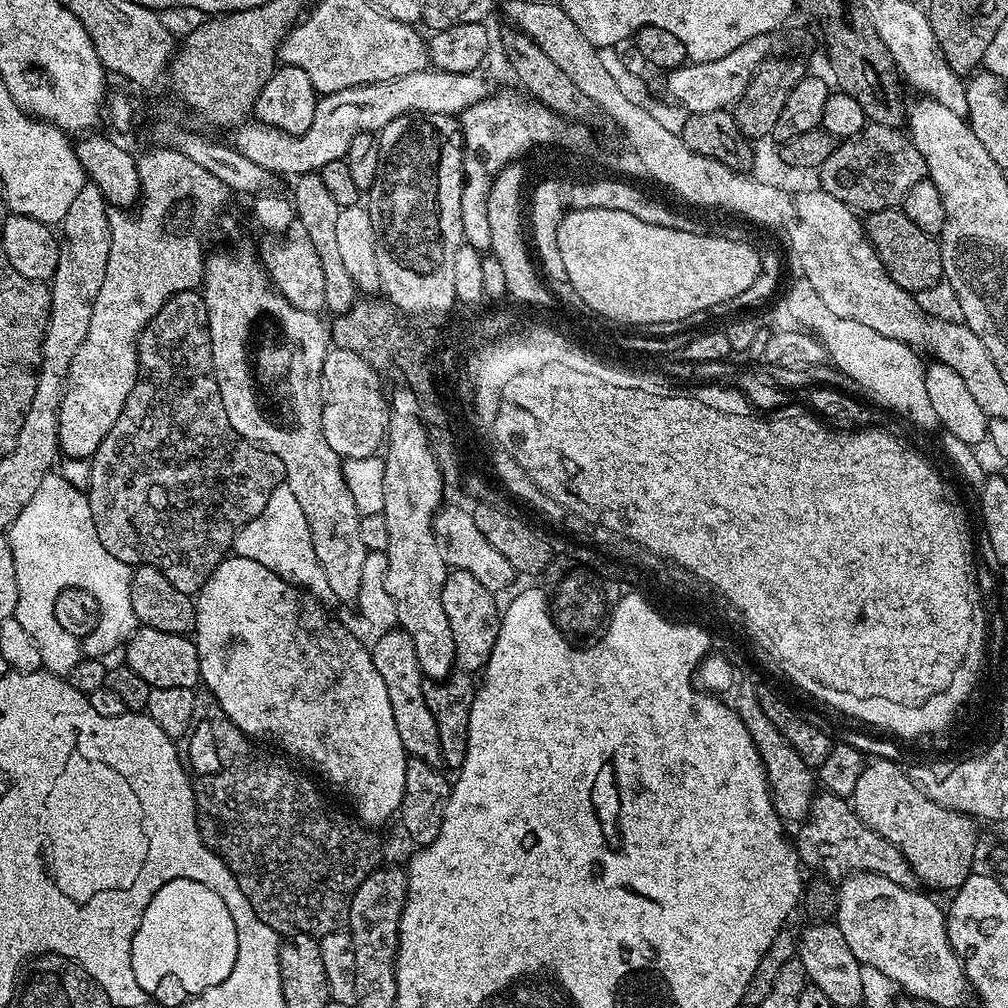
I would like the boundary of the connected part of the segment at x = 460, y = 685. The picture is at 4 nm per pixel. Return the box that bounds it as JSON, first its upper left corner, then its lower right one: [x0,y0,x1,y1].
[424,567,501,698]

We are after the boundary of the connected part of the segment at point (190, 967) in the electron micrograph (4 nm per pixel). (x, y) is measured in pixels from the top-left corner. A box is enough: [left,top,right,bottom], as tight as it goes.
[130,878,238,997]

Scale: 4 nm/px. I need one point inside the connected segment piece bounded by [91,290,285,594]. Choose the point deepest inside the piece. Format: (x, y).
(179, 482)

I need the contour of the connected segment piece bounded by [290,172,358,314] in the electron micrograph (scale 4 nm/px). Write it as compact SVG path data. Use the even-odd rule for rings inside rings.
M305 172L304 175L295 177L294 184L296 189L290 192L290 196L294 201L296 219L299 227L304 228L308 237L312 239L314 250L318 250L318 258L322 262L324 308L332 311L332 314L349 312L358 303L358 289L338 250L336 227L341 208L330 196L330 191L326 190L319 172Z

